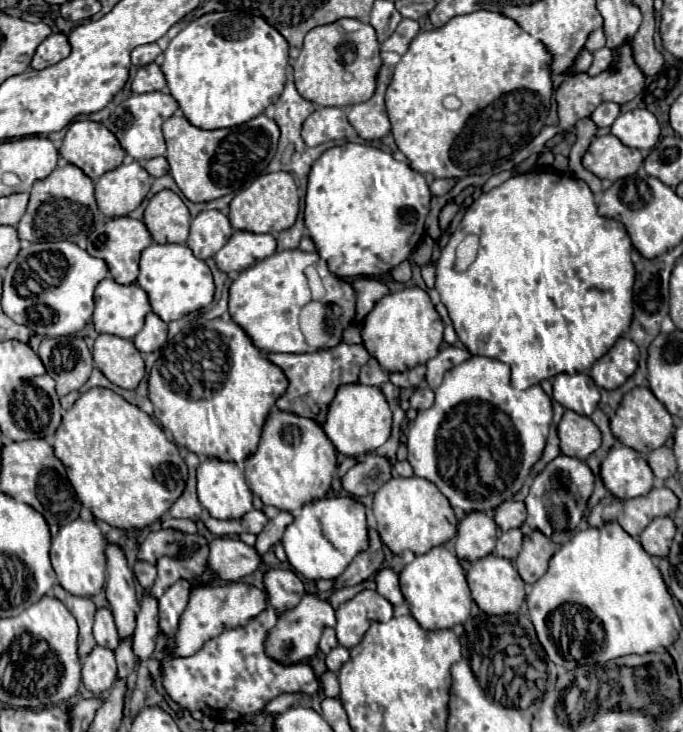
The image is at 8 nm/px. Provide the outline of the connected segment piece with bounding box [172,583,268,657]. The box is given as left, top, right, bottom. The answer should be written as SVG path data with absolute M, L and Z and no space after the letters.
M216 583L214 587L192 589L188 605L180 615L178 629L174 633L172 657L190 657L202 649L208 639L218 637L224 629L234 629L246 625L252 617L268 607L268 597L264 591L246 583Z

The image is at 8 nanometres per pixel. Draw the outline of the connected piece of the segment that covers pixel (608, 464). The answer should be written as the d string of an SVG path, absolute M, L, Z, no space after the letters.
M614 445L610 449L608 457L602 461L600 475L606 489L620 499L646 495L656 485L646 459L626 445Z

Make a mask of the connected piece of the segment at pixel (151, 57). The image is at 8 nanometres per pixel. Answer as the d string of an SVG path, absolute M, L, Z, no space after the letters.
M148 43L148 45L140 45L132 51L132 63L134 65L148 65L152 61L158 61L162 55L162 49L158 47L158 43Z

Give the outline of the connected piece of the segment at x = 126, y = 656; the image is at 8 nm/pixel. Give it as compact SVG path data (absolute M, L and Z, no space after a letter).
M128 637L128 639L120 641L120 645L114 653L116 653L116 663L118 663L118 677L128 677L136 663L136 655L132 651L132 639Z

